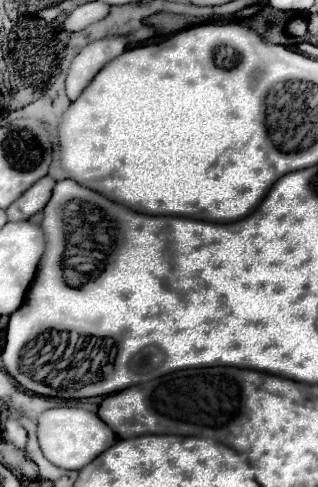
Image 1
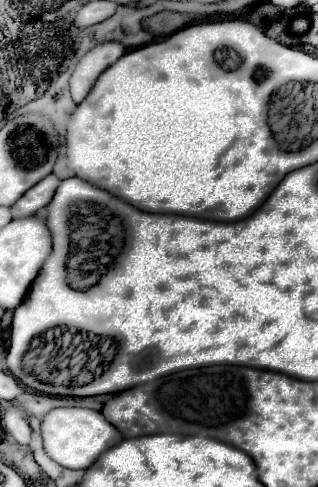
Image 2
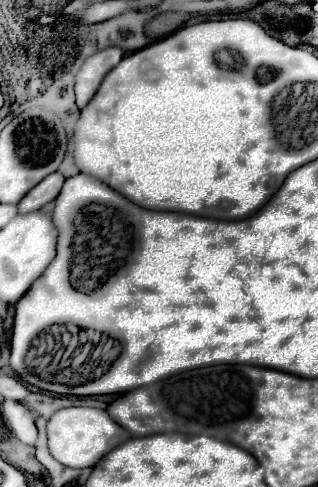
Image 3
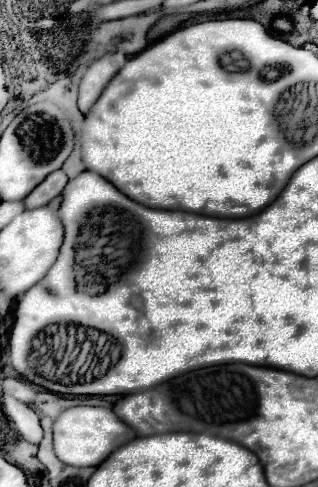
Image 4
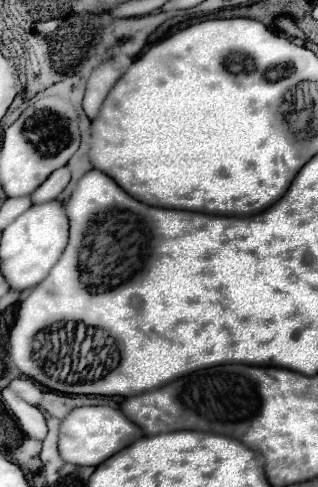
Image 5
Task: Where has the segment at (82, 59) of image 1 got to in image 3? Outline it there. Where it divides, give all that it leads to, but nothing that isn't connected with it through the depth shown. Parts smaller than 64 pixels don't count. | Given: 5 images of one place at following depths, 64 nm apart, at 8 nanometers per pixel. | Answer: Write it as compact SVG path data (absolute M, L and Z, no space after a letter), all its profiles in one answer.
M110 46L104 50L98 50L90 58L84 60L82 68L76 74L74 92L76 92L76 104L78 108L84 108L90 98L96 94L102 78L122 60L124 52L118 46Z

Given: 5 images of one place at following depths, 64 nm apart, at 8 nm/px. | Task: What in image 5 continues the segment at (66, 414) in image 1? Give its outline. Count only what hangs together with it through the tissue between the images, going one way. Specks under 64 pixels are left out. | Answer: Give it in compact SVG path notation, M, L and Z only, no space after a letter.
M82 406L74 408L68 416L60 422L60 434L58 434L58 452L64 462L76 464L76 466L98 466L108 456L116 454L120 448L128 446L132 440L140 438L142 430L130 422L118 408L110 406Z

